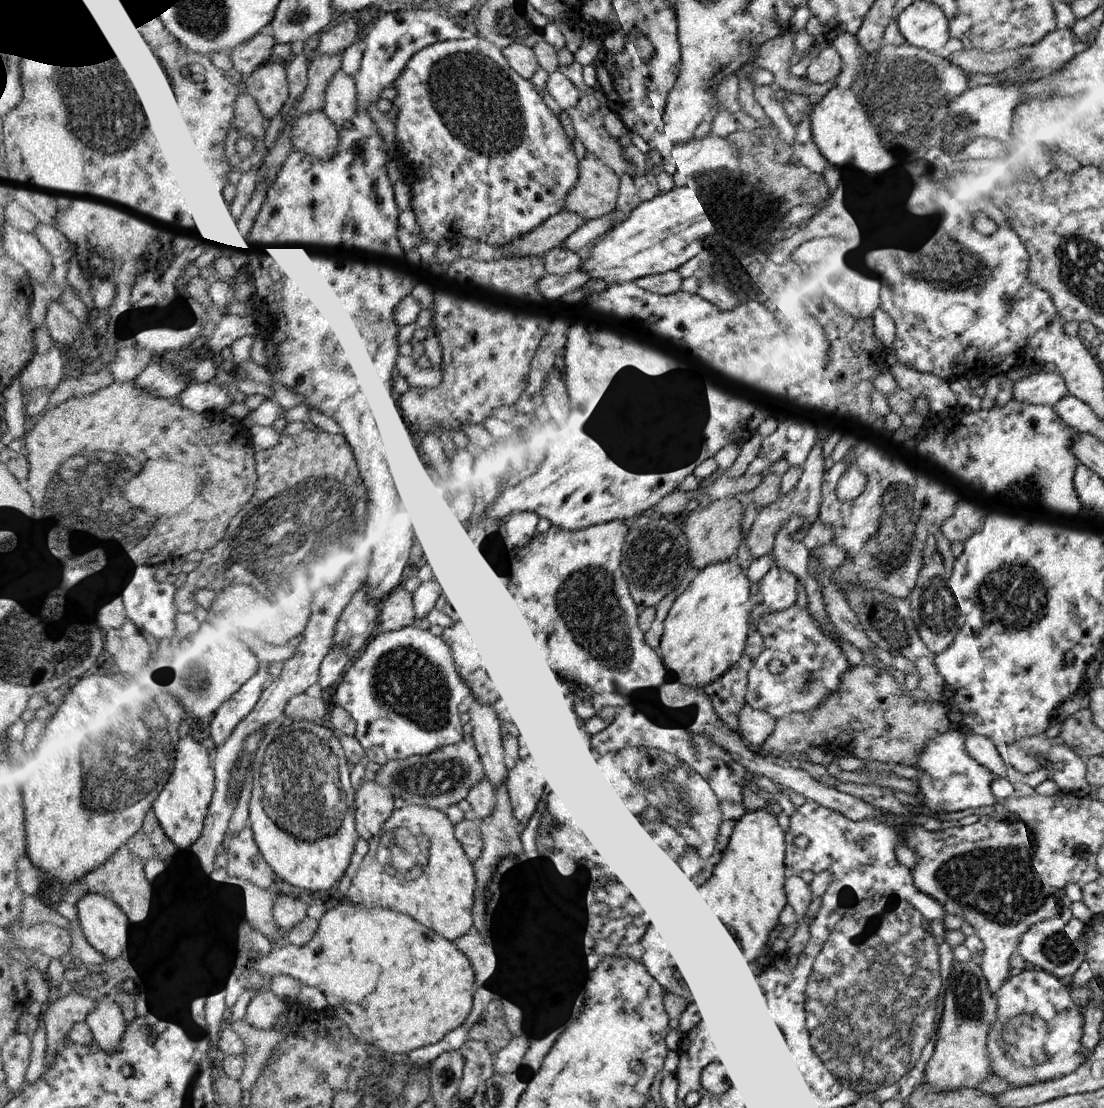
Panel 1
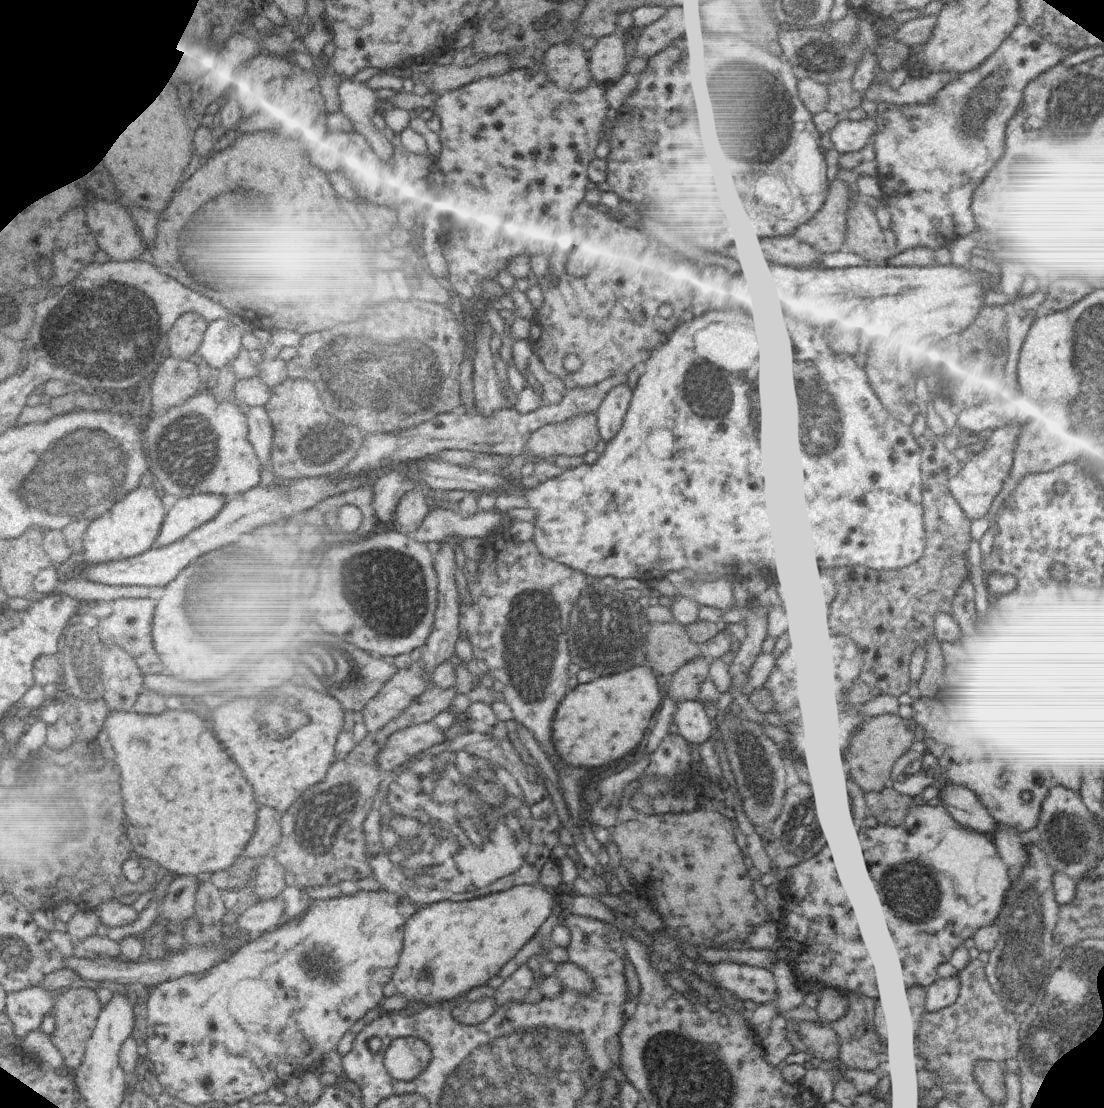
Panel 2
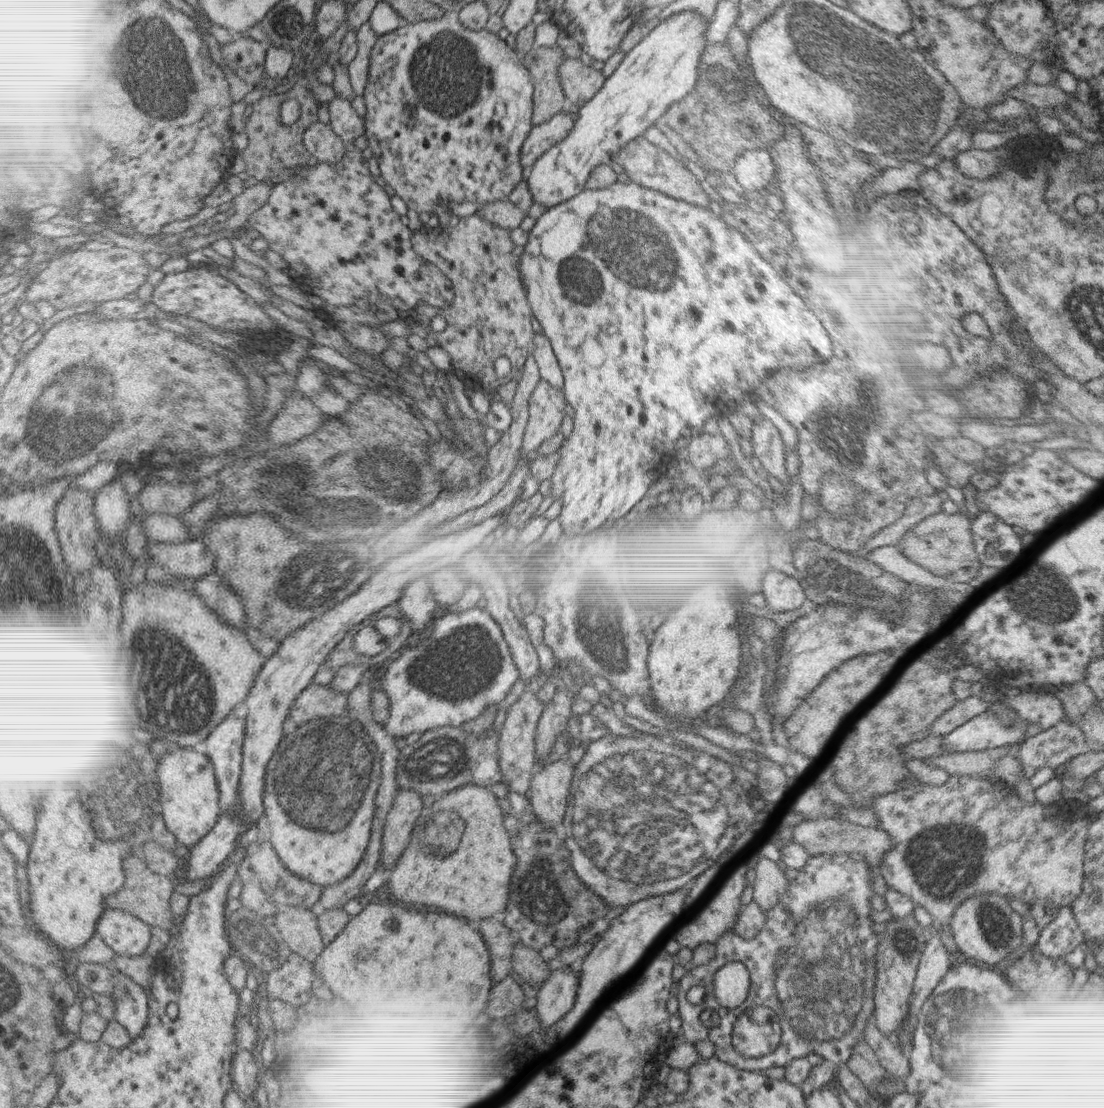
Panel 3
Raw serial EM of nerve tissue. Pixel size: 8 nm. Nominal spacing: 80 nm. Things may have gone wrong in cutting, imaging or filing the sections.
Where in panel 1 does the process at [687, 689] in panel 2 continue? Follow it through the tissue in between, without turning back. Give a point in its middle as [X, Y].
[806, 498]

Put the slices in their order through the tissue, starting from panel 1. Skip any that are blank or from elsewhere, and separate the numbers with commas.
1, 2, 3

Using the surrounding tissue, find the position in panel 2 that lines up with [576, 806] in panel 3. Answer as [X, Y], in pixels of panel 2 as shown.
[406, 777]

